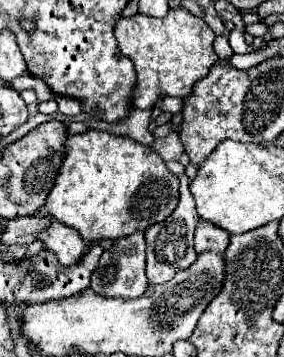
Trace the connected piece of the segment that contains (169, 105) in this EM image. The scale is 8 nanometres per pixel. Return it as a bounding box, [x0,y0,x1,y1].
[157,97,185,113]

